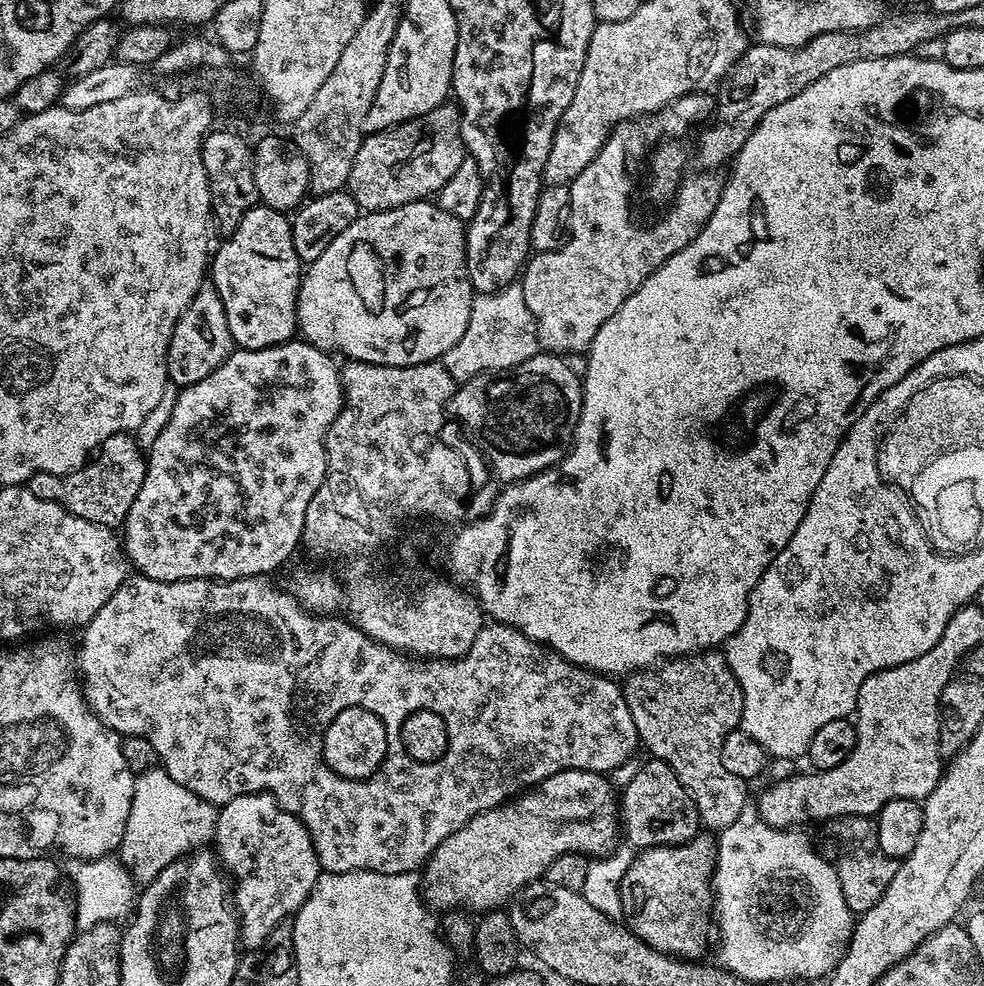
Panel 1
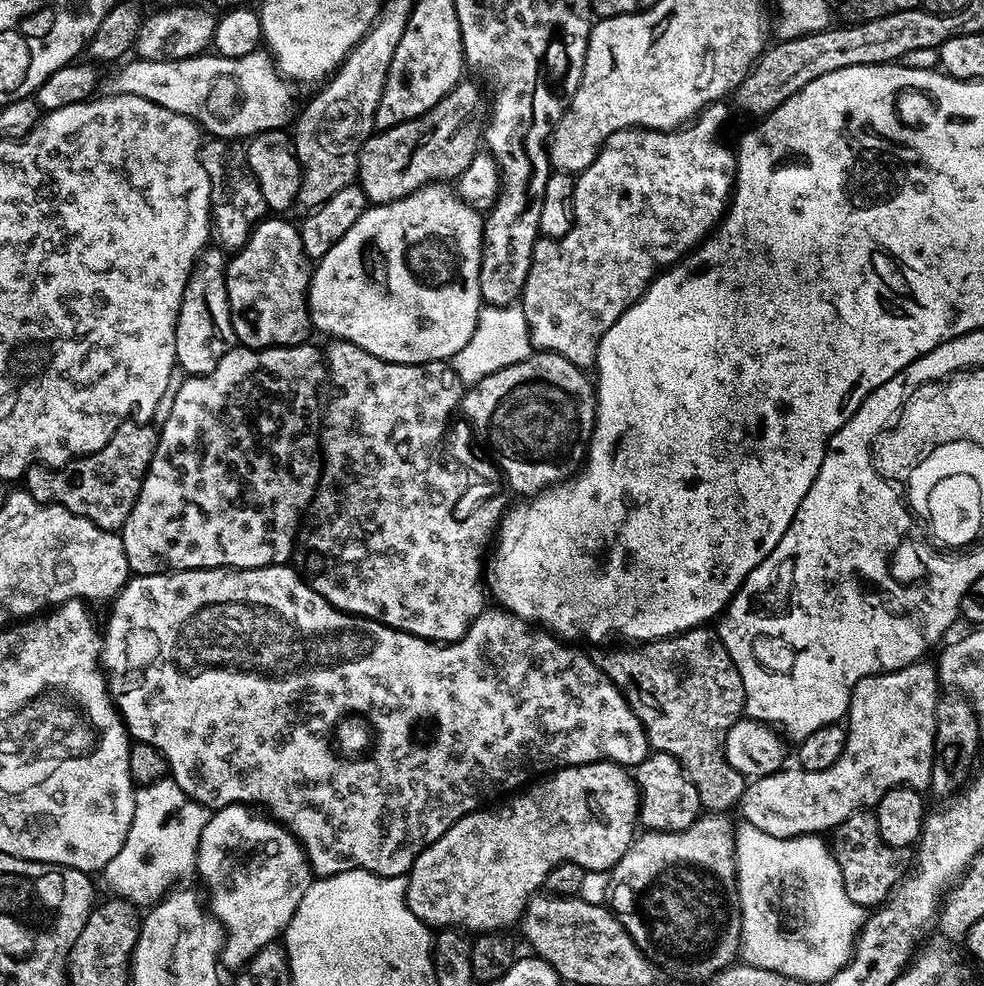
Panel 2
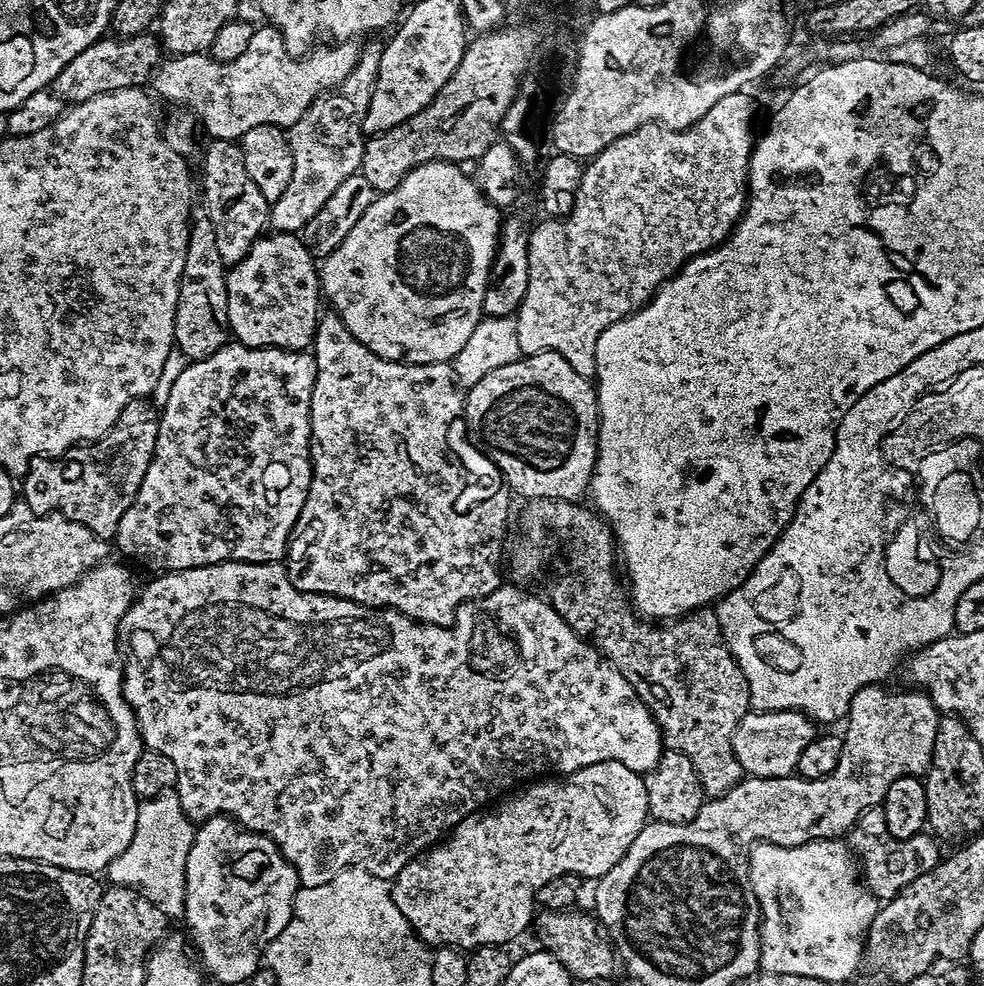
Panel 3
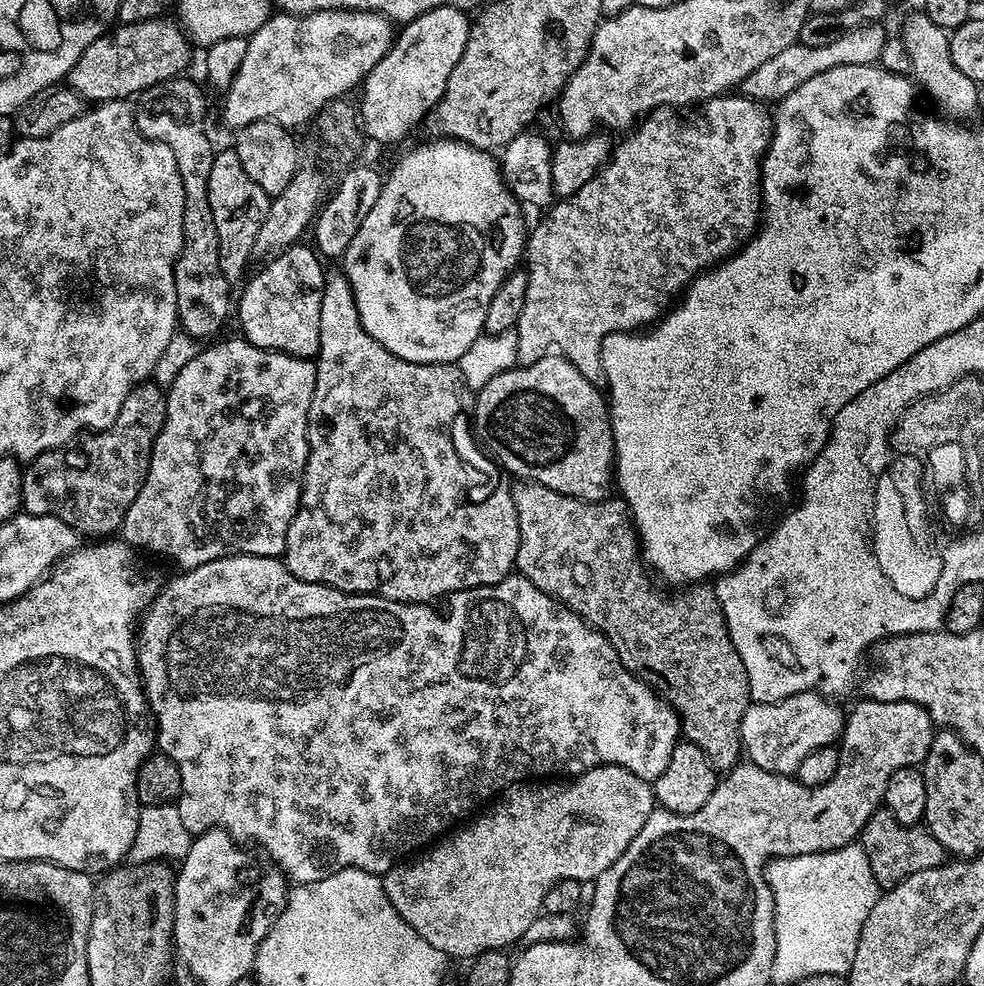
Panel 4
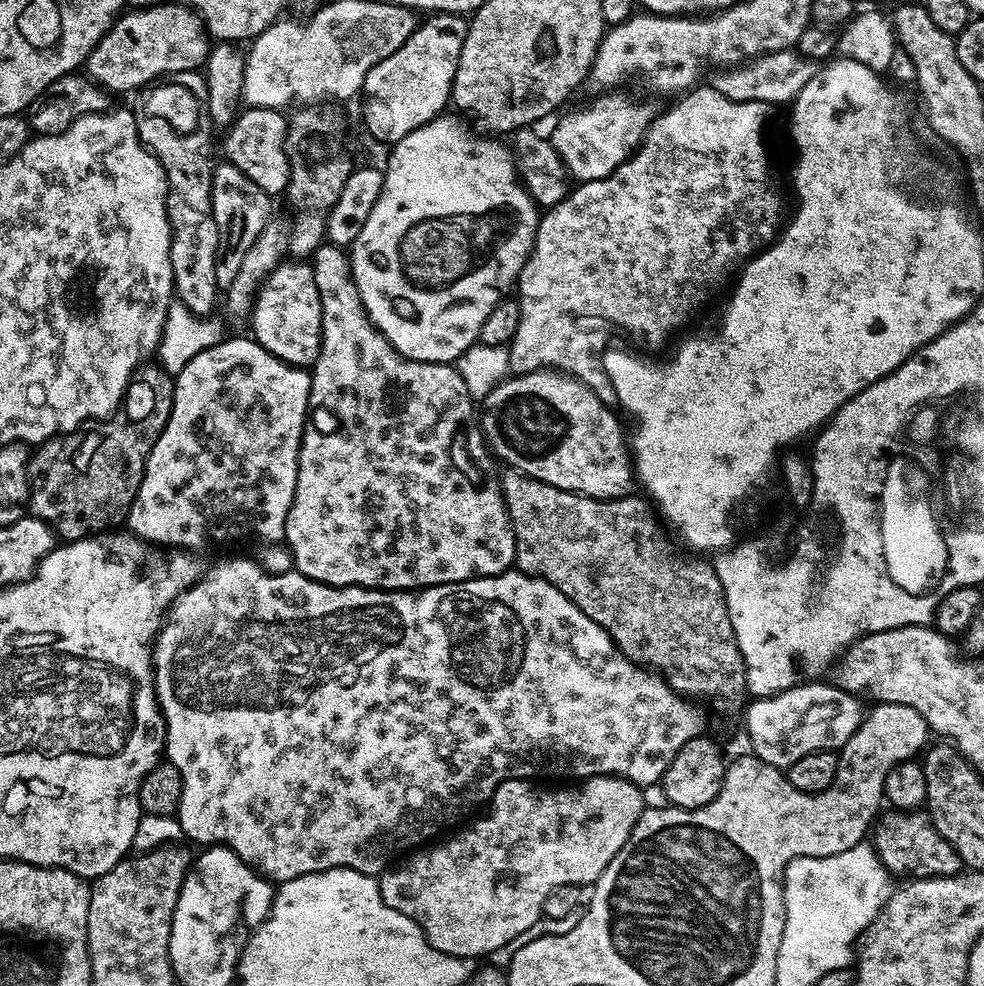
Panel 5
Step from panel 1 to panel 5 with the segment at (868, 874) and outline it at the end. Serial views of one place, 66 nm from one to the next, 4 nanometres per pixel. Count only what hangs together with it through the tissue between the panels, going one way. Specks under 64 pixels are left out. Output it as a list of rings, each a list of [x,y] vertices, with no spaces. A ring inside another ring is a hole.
[[[924,810],[881,811],[871,829],[870,843],[876,849],[882,866],[886,866],[886,870],[896,878],[957,876],[962,870],[958,850],[938,834],[931,816]]]

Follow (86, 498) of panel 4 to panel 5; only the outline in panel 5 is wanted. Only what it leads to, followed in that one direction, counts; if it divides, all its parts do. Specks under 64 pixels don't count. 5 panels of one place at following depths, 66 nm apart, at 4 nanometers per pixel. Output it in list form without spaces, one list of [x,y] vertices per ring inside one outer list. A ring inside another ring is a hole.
[[[155,363],[147,364],[137,368],[133,374],[132,382],[128,384],[124,399],[115,415],[95,426],[53,436],[31,453],[28,465],[30,491],[27,511],[49,524],[61,541],[86,540],[89,536],[107,533],[115,520],[125,519],[128,506],[138,494],[148,455],[154,442],[162,434],[172,409],[174,383],[173,377],[163,368]]]

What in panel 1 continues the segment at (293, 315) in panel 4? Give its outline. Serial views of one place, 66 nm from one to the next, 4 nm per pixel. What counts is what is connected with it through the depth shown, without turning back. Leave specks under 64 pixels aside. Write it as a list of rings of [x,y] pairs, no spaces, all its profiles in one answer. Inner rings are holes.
[[[257,203],[255,208],[246,210],[246,214],[242,218],[242,222],[238,222],[238,226],[227,237],[228,240],[220,249],[215,249],[214,255],[210,260],[210,282],[218,290],[218,294],[222,298],[222,306],[226,310],[226,322],[230,326],[230,334],[232,335],[233,345],[240,348],[273,348],[276,344],[286,344],[289,340],[297,335],[296,326],[296,299],[298,298],[298,290],[300,289],[300,277],[302,275],[302,261],[298,258],[298,254],[294,250],[294,238],[292,237],[292,222],[285,213],[268,208],[265,204]]]

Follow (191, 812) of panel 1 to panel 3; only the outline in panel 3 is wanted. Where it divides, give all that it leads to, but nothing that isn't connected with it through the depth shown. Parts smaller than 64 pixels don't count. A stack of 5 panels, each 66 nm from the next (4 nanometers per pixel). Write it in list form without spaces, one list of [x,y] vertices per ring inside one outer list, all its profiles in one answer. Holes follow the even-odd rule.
[[[175,791],[164,792],[149,800],[139,801],[138,822],[130,846],[110,862],[106,869],[107,883],[117,888],[134,888],[151,904],[163,908],[169,917],[183,917],[186,858],[196,837],[194,822],[182,810]]]

